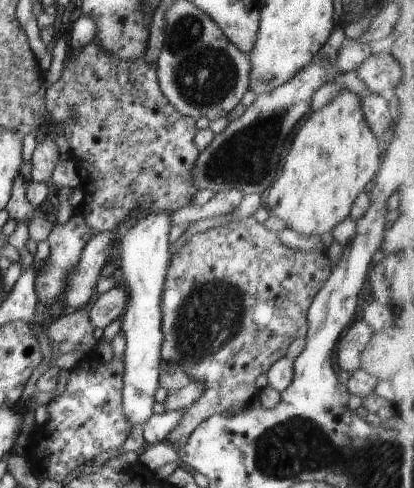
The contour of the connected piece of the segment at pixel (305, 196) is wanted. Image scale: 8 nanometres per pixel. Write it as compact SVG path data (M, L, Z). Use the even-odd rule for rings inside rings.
M343 89L331 103L323 109L312 111L311 116L297 131L291 149L287 153L285 165L279 171L278 179L272 184L267 195L270 215L283 222L284 227L306 237L321 236L332 230L350 216L355 199L371 185L380 166L381 139L368 127L360 107L359 95Z

